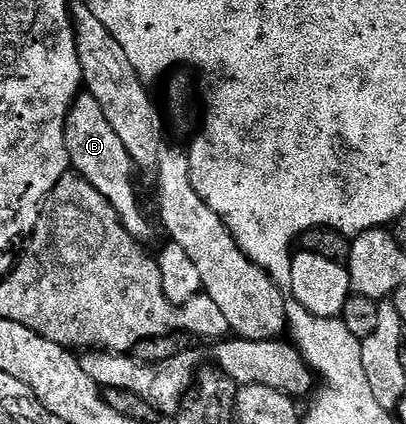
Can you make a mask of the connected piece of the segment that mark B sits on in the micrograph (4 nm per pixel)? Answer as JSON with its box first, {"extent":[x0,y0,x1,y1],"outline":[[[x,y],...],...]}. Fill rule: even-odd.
{"extent":[65,92,147,238],"outline":[[[80,92],[71,104],[71,110],[65,119],[65,147],[69,151],[71,169],[93,183],[93,187],[97,187],[97,191],[101,191],[101,195],[109,199],[134,237],[146,238],[147,217],[139,210],[139,197],[135,194],[137,170],[131,164],[129,151],[125,151],[125,143],[121,143],[121,138],[117,131],[113,131],[109,119],[105,119],[101,103],[97,103],[91,93]]]}

